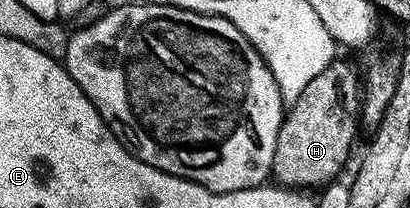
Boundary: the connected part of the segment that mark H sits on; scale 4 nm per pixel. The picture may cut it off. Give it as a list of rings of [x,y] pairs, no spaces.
[[[334,59],[306,85],[287,110],[275,144],[273,178],[283,188],[301,191],[334,181],[343,169],[361,124],[363,84],[359,72]]]

